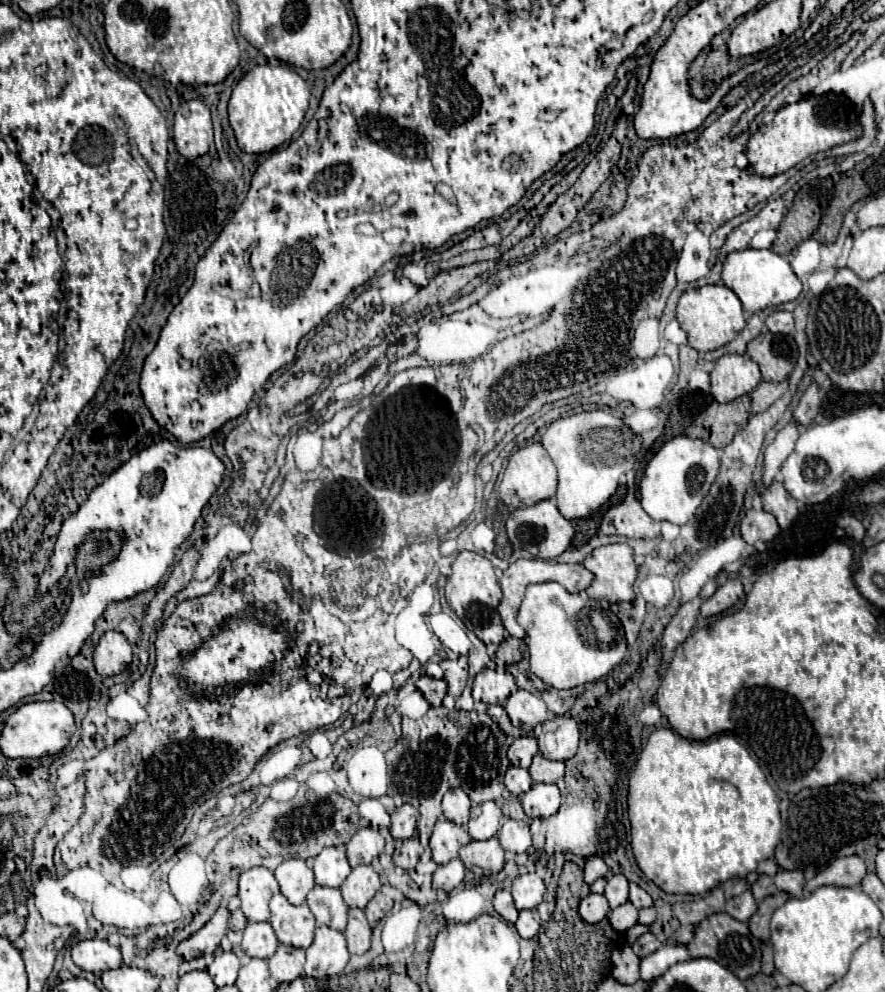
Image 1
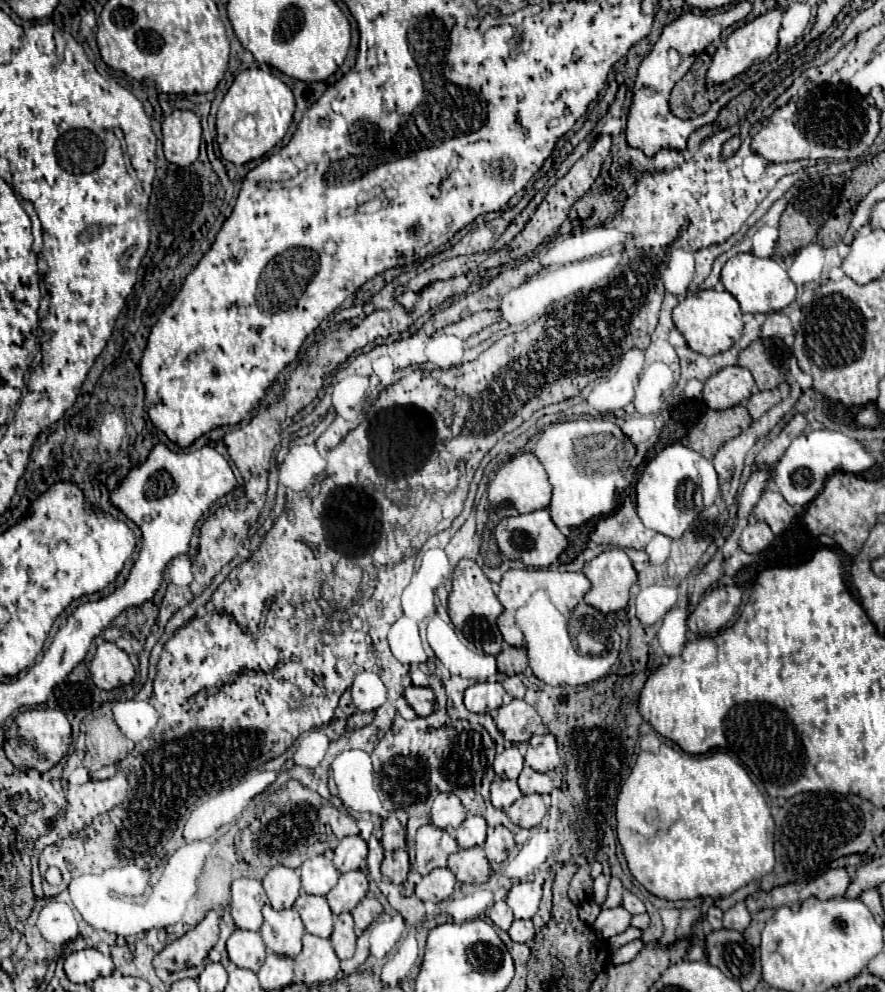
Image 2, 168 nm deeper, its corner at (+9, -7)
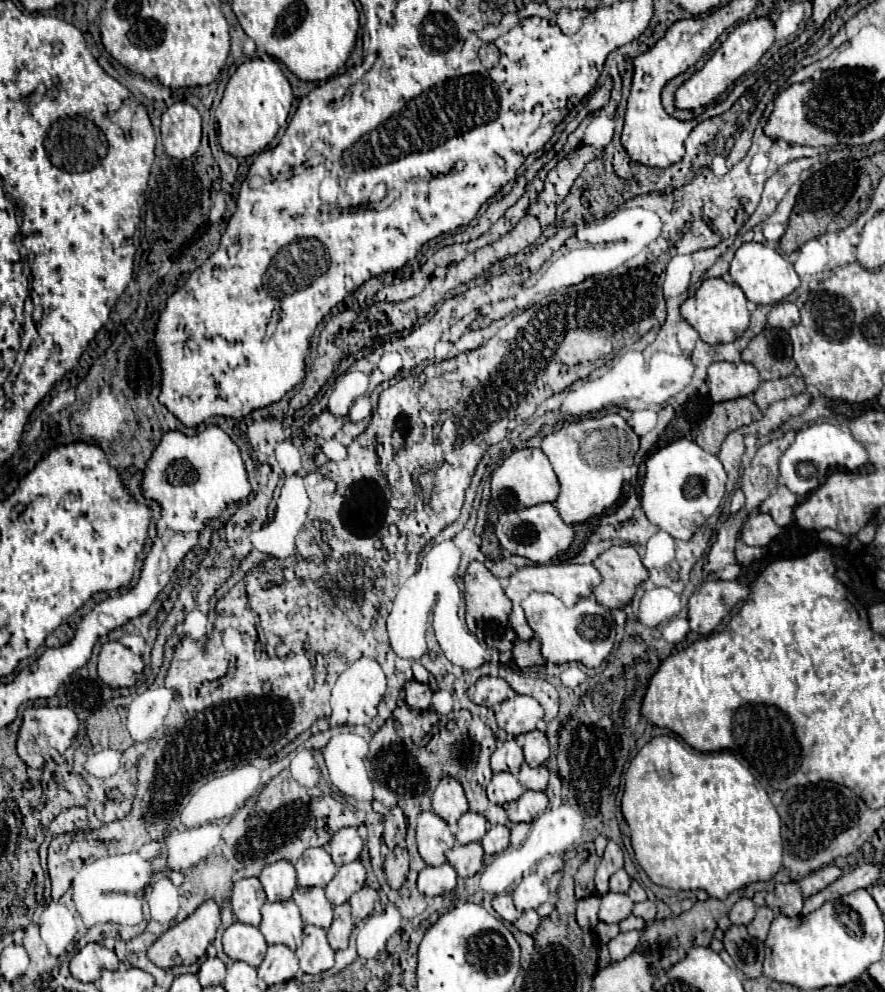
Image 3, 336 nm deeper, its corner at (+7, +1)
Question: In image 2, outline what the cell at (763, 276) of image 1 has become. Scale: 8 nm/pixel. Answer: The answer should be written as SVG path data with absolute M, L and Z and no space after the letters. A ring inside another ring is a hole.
M740 252L732 256L722 268L722 284L738 300L742 312L752 312L752 314L756 312L768 314L782 310L796 298L796 286L790 280L788 272L772 258L758 258L754 254Z

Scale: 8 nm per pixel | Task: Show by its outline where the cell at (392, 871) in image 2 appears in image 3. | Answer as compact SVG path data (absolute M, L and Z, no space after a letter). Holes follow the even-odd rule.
M396 846L384 860L384 872L388 878L390 888L400 888L409 872L409 854L406 848Z

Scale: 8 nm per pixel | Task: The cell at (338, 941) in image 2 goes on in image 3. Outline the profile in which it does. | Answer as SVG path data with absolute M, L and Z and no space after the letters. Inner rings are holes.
M340 904L334 908L334 922L328 928L328 942L334 950L342 950L348 946L350 934L354 930L354 920L350 916L348 904Z

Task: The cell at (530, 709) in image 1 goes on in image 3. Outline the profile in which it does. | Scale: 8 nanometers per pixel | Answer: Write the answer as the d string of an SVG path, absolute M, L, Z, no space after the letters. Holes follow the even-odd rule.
M520 696L504 700L496 710L496 722L512 736L528 734L536 730L536 722L544 716L542 706L532 696Z

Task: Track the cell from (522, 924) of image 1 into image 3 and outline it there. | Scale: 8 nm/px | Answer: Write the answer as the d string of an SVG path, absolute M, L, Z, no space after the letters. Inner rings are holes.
M536 910L522 912L522 916L520 916L520 918L514 922L514 926L516 926L520 932L524 932L524 934L530 934L530 936L536 932L538 924L540 924L540 916L536 914Z

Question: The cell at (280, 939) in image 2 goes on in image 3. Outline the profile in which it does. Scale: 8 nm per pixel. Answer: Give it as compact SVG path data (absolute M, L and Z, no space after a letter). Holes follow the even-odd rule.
M292 900L286 902L266 902L262 906L260 932L268 944L284 944L296 950L302 944L302 916Z

